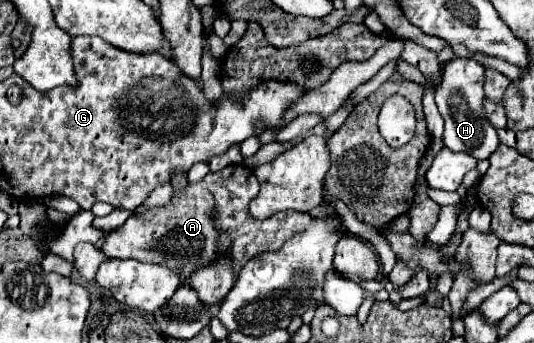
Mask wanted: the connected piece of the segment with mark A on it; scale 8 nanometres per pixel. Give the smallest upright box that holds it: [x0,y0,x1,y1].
[101,164,311,278]

